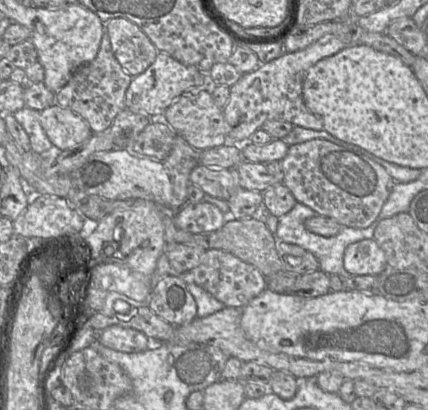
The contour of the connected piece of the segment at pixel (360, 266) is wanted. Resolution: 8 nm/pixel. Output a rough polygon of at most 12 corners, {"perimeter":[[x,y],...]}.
{"perimeter":[[372,239],[347,246],[344,269],[379,275],[385,254]]}

